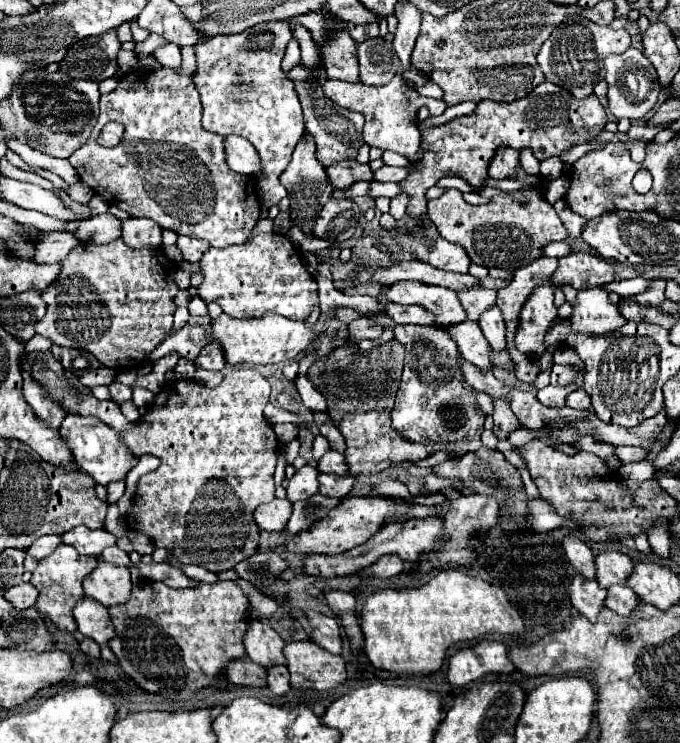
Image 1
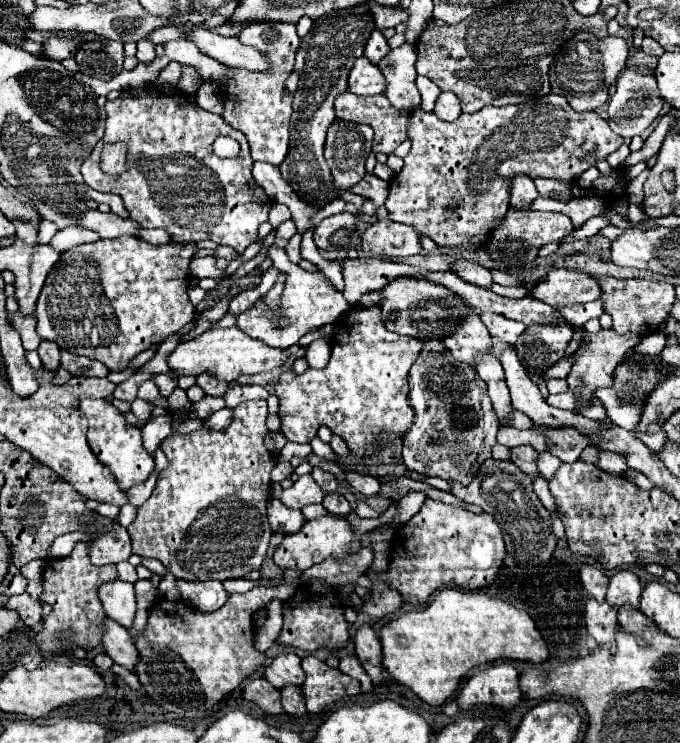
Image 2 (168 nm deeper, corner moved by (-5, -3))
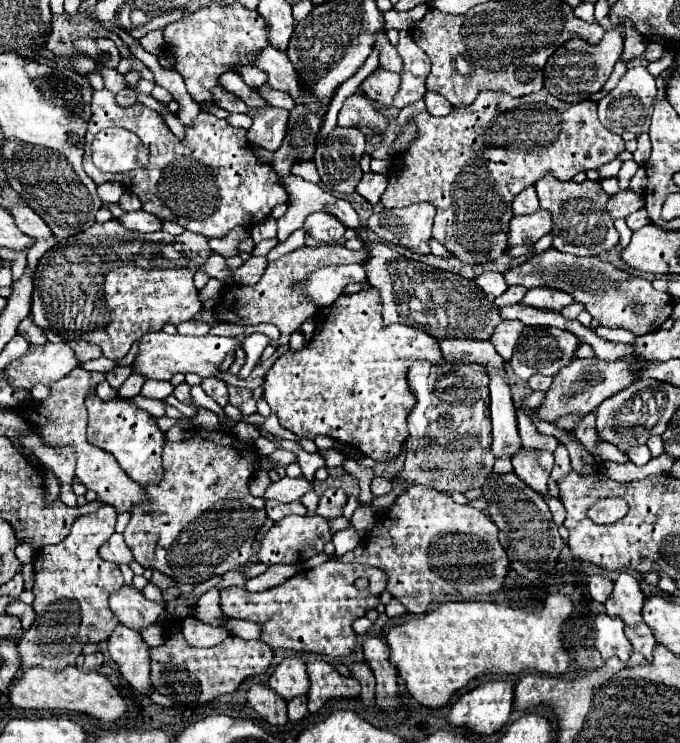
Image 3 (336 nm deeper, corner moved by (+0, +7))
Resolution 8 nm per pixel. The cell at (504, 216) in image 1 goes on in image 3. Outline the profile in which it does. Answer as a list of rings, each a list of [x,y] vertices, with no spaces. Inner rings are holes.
[[[537,209],[529,215],[513,215],[507,231],[509,247],[537,243],[545,233],[551,231],[551,213],[547,209]]]

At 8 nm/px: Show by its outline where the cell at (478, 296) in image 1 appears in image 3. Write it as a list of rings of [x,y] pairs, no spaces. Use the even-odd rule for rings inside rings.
[[[501,321],[497,327],[495,327],[495,333],[491,335],[491,343],[495,345],[497,353],[509,361],[511,359],[511,353],[513,353],[513,347],[517,343],[517,337],[519,333],[523,331],[525,325],[521,325],[521,321]]]

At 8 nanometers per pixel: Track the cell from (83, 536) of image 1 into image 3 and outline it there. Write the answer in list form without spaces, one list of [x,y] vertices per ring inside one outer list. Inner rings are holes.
[[[113,533],[113,537],[101,545],[99,549],[99,557],[101,559],[107,559],[107,561],[113,561],[113,563],[129,563],[133,559],[131,551],[127,549],[125,541],[123,541],[123,535],[121,533]]]

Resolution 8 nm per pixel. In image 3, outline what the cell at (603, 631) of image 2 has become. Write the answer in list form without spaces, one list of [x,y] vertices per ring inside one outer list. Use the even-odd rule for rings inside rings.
[[[607,613],[595,615],[595,647],[599,649],[603,659],[619,657],[621,661],[629,659],[629,653],[633,651],[629,639],[623,631],[623,621],[619,617],[611,617]]]

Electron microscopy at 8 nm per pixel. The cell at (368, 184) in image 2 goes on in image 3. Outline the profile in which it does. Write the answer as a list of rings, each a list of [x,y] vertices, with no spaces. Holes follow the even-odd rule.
[[[369,171],[369,173],[365,173],[365,175],[361,177],[361,181],[359,181],[359,185],[357,185],[357,193],[359,193],[361,197],[365,197],[371,205],[375,205],[375,203],[379,201],[379,197],[383,195],[385,187],[387,187],[387,177],[385,177],[383,173],[373,173],[373,171]]]

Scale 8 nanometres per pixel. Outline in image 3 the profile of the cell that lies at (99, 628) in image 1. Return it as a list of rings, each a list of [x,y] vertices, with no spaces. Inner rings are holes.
[[[117,625],[109,635],[109,655],[119,665],[121,675],[135,687],[139,693],[149,695],[149,645],[141,639],[141,635],[125,625]]]

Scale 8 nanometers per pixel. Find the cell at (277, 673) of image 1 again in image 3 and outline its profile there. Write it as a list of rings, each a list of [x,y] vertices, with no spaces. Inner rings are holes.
[[[299,695],[299,697],[293,697],[291,701],[287,701],[287,709],[289,709],[289,721],[297,721],[297,719],[303,719],[307,717],[307,697],[305,695]]]

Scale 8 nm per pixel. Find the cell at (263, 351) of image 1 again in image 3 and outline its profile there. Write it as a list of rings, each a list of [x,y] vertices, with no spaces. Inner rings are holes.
[[[147,333],[141,337],[141,349],[135,357],[135,373],[141,373],[145,379],[169,381],[175,373],[197,373],[201,377],[217,377],[221,373],[221,363],[229,353],[241,349],[241,341],[237,337],[219,337],[219,335],[201,335],[201,337],[187,337],[187,335],[167,335]]]

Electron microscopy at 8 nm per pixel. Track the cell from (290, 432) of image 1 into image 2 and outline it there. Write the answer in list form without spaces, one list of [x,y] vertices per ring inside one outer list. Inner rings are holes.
[[[350,307],[348,313],[342,317],[340,325],[334,325],[334,337],[332,337],[332,355],[326,369],[312,369],[308,367],[304,373],[296,375],[292,371],[286,371],[280,375],[274,395],[280,399],[280,423],[282,433],[292,443],[310,443],[320,425],[326,425],[334,435],[340,435],[350,451],[358,457],[372,457],[378,449],[386,447],[388,441],[384,441],[384,435],[390,435],[390,441],[402,439],[412,425],[414,413],[408,405],[408,371],[412,363],[416,361],[418,353],[422,351],[422,341],[416,337],[400,337],[396,333],[390,333],[380,317],[380,307]]]

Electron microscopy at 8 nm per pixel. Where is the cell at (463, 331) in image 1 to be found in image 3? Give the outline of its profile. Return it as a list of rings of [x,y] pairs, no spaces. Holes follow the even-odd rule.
[[[489,369],[489,389],[491,389],[491,419],[493,419],[493,453],[495,457],[519,451],[521,439],[517,431],[517,411],[511,399],[511,389],[501,373]]]

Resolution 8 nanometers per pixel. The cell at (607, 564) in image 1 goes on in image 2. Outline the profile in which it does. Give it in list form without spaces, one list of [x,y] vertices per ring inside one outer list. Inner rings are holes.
[[[618,571],[610,579],[606,601],[612,607],[630,605],[632,609],[638,609],[638,605],[640,605],[640,591],[642,591],[642,585],[640,585],[638,577],[632,571]]]

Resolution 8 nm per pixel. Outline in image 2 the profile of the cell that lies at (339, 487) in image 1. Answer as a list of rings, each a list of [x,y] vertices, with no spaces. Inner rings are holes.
[[[328,493],[324,497],[322,505],[326,507],[326,511],[330,515],[336,515],[336,517],[348,517],[348,513],[350,513],[350,503],[346,501],[346,497],[342,493]]]

